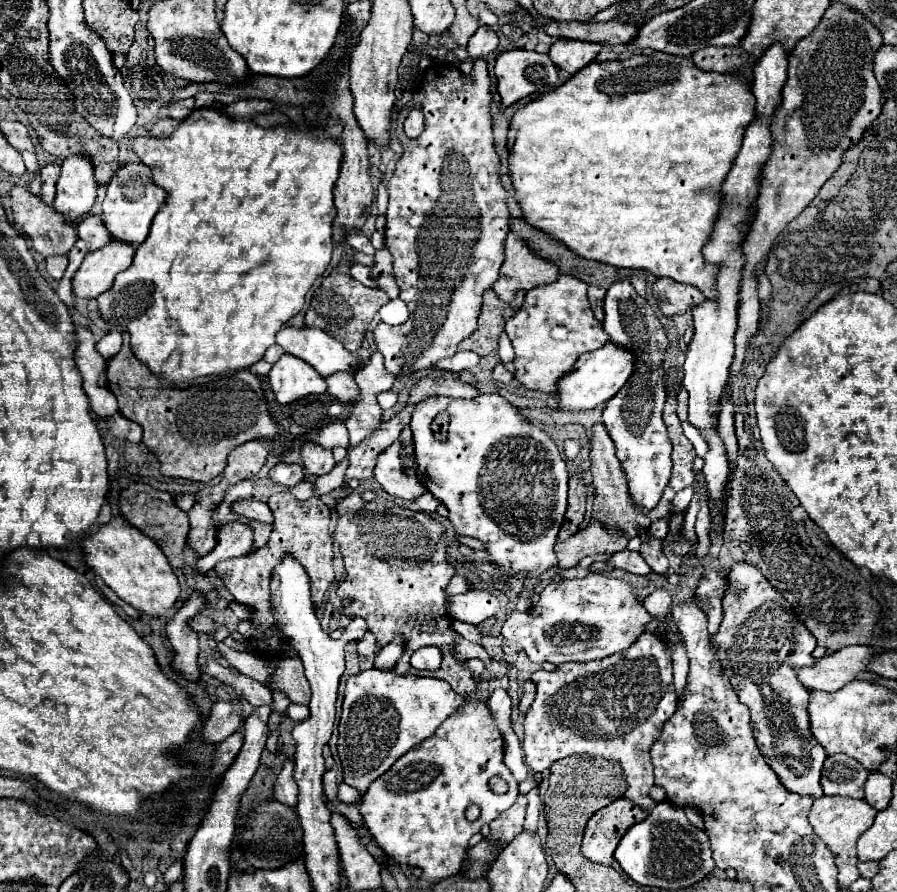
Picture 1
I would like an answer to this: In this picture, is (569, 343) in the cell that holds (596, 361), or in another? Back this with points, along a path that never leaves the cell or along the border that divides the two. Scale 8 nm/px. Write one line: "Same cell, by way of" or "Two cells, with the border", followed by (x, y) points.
Two cells, with the border (557, 383), (564, 375), (572, 372), (572, 367), (580, 358), (580, 355), (596, 351), (596, 349), (600, 349), (600, 347), (609, 342)

